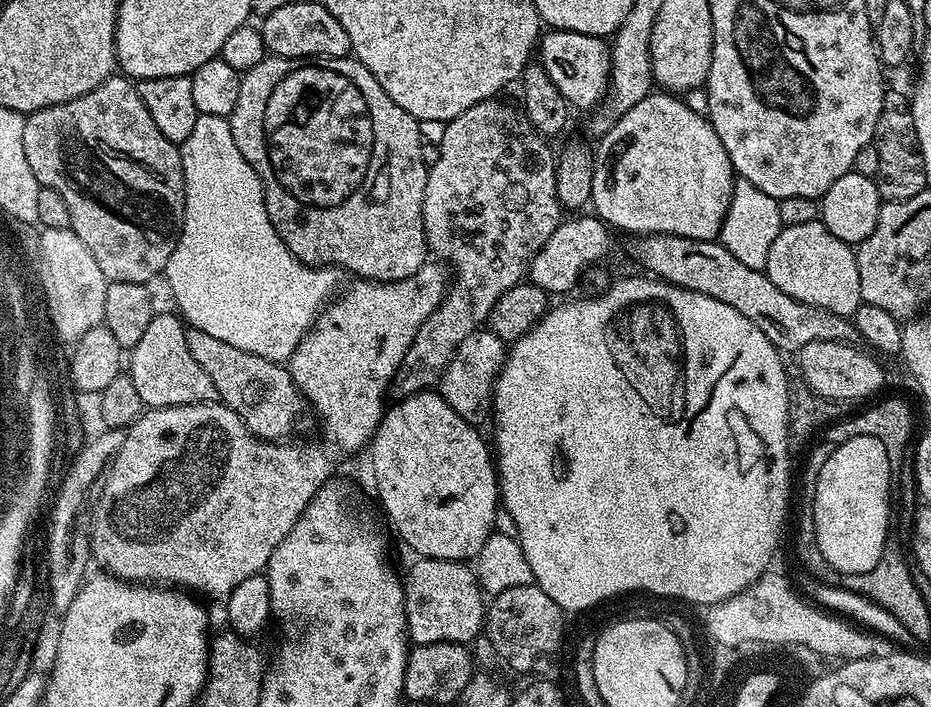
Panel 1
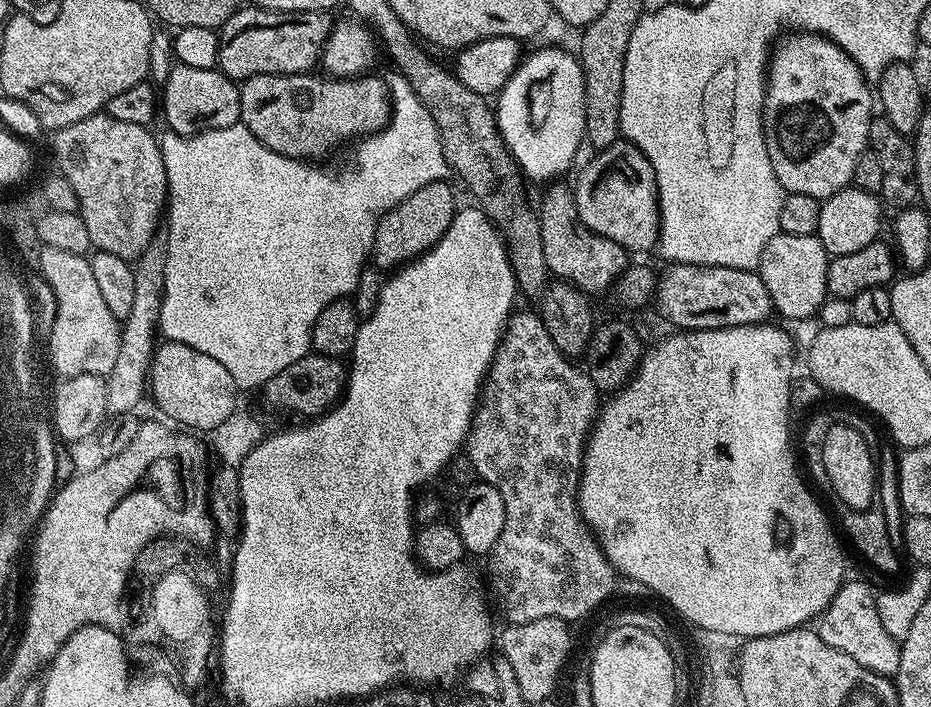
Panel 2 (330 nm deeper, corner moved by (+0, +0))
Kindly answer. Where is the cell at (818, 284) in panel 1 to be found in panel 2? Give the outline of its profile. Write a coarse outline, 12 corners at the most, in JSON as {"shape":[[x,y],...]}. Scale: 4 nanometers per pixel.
{"shape":[[780,232],[759,273],[788,320],[828,296],[829,254],[819,236]]}

